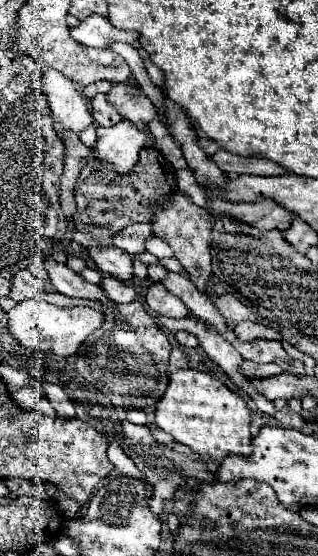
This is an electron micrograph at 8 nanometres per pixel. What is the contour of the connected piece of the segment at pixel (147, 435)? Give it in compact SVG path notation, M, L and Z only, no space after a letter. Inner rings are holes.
M122 421L122 429L124 429L124 437L130 445L150 445L150 443L154 443L154 437L152 437L148 425L136 425L136 423L130 423L130 421Z

